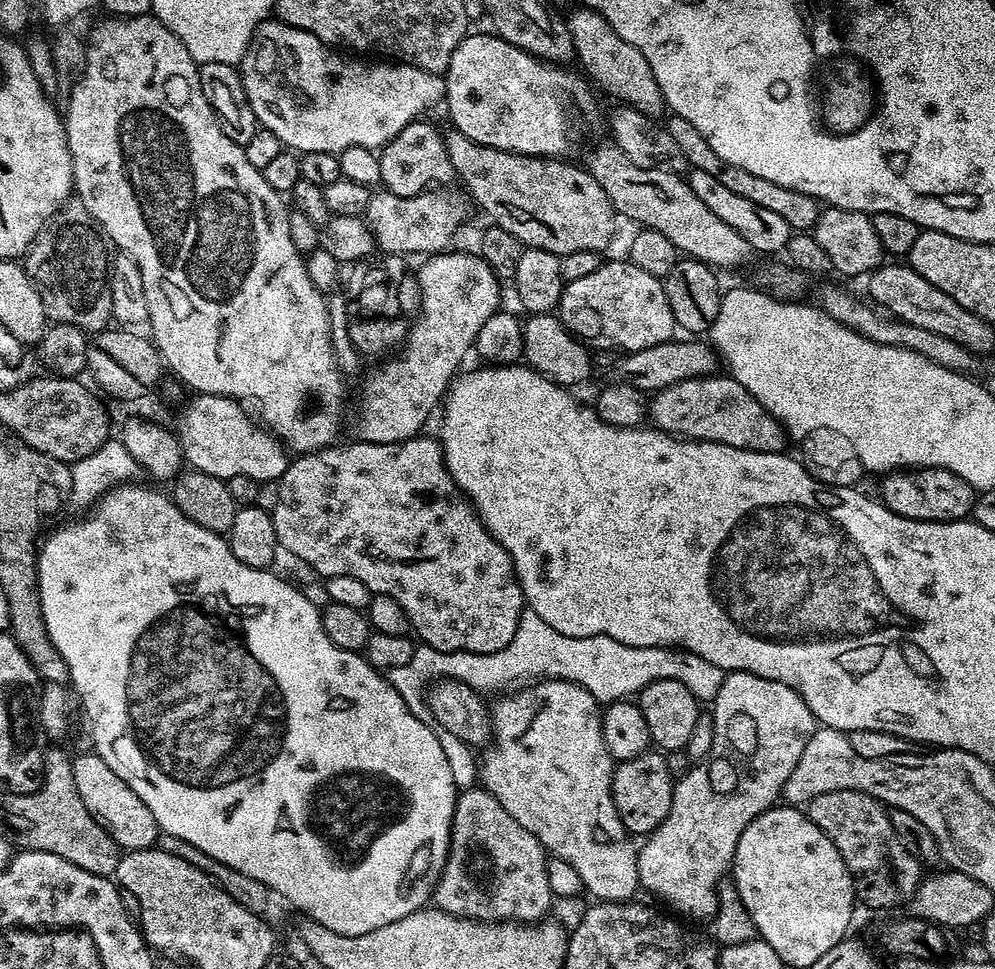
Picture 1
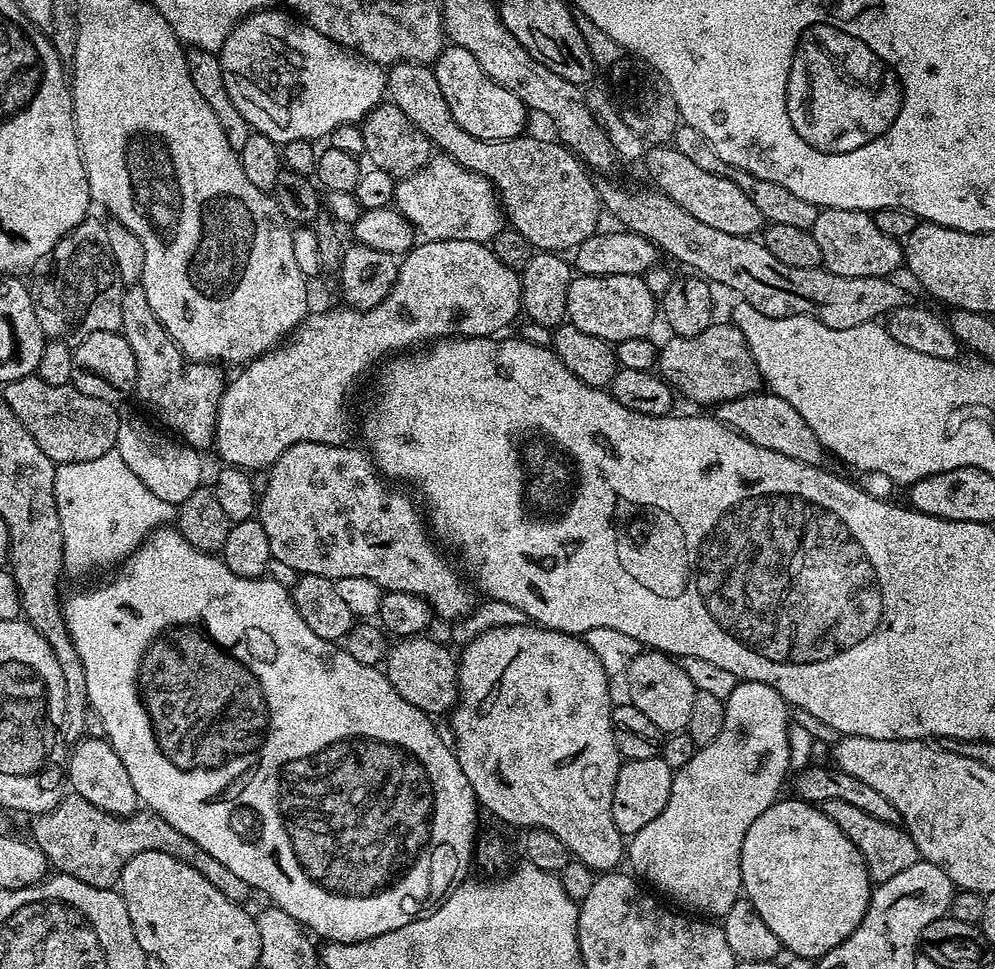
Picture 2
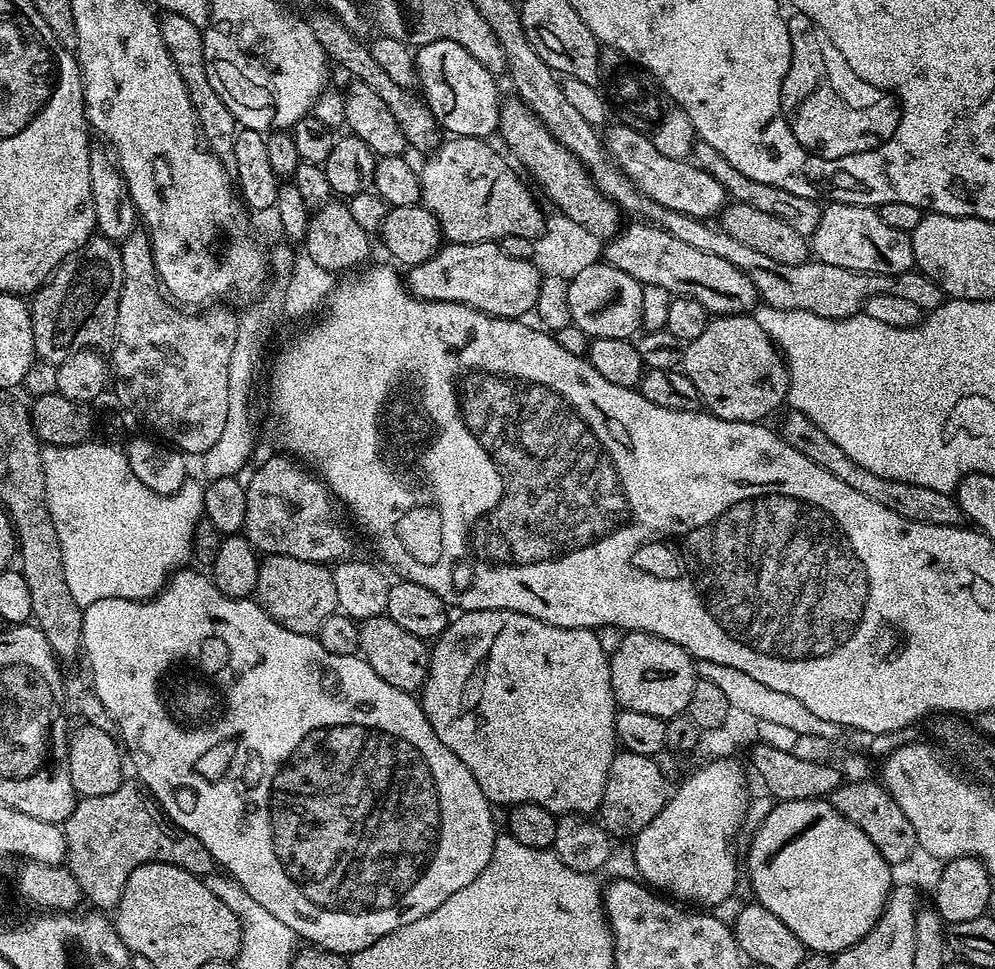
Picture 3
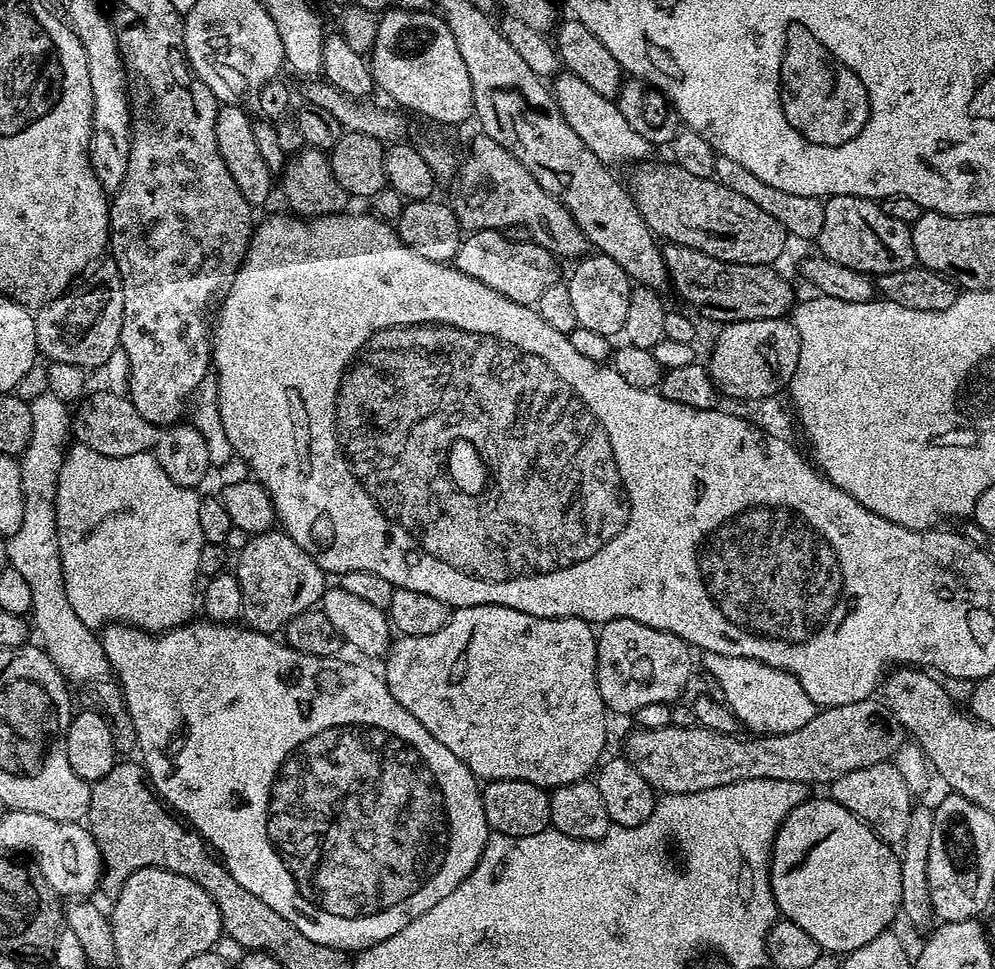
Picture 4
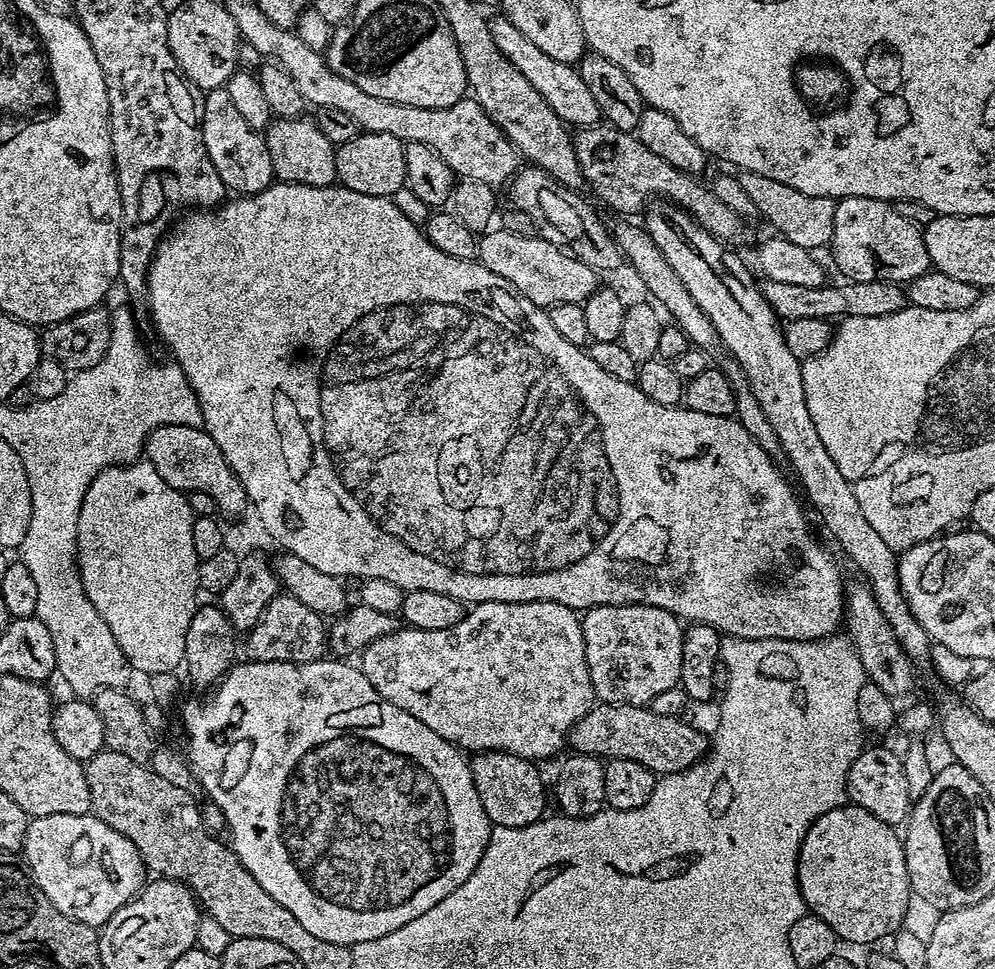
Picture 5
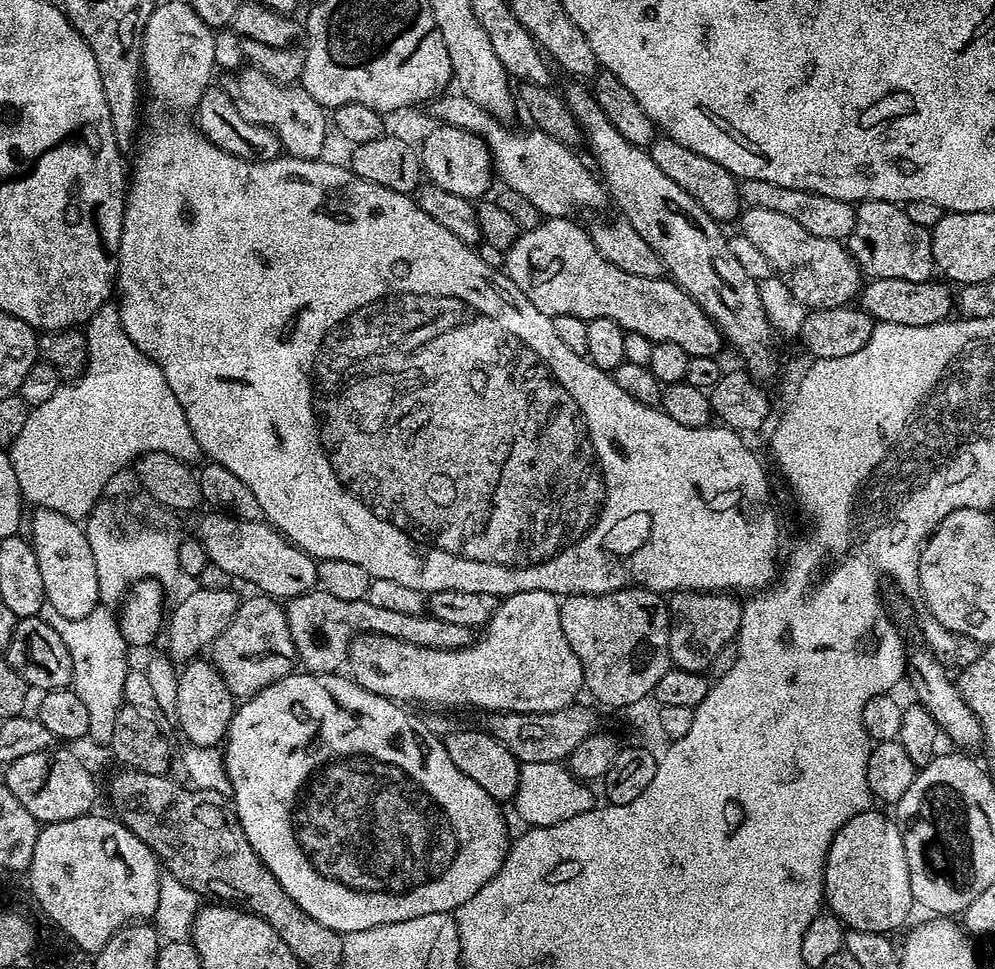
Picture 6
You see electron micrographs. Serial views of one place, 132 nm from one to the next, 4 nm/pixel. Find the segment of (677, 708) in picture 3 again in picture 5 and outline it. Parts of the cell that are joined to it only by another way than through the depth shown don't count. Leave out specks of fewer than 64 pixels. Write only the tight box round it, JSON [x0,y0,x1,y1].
[580,604,684,705]

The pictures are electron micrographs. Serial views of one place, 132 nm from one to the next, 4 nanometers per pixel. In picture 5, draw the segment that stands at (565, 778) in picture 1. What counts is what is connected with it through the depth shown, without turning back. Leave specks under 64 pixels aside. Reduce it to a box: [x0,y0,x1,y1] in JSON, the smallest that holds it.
[358,600,596,762]

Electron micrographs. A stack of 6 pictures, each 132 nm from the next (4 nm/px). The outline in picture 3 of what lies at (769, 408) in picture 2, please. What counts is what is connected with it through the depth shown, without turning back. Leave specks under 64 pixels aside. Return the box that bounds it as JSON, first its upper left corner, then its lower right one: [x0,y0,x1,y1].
[778,410,965,528]

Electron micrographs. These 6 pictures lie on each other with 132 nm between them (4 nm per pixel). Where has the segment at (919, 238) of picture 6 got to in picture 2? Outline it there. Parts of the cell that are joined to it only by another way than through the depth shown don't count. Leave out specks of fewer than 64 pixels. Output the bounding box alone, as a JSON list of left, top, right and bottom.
[810,208,904,278]

